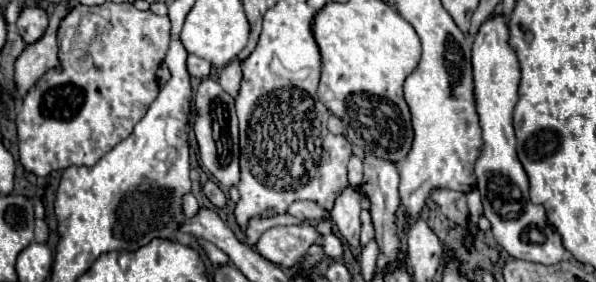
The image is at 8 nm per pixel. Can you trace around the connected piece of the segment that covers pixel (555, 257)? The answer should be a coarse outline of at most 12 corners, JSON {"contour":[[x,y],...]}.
{"contour":[[507,22],[473,40],[483,132],[475,176],[509,256],[559,264],[561,236],[529,200],[515,152],[521,68]]}

